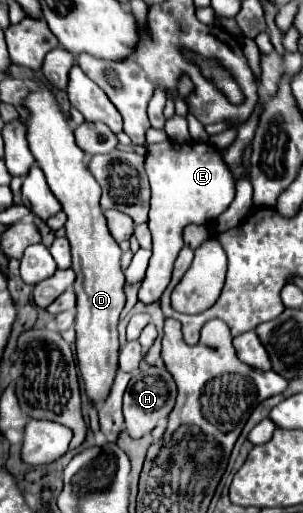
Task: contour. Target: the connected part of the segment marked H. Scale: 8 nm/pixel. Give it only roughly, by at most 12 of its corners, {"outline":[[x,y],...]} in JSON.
{"outline":[[159,359],[127,385],[129,437],[153,431],[175,405],[175,381]]}

